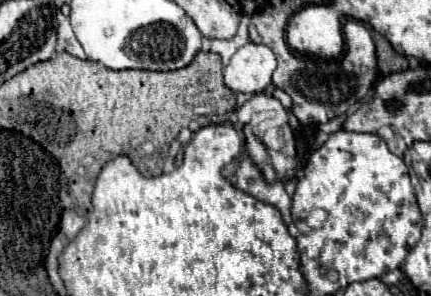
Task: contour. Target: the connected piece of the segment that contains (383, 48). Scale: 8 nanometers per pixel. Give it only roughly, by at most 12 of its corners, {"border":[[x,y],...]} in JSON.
{"border":[[372,31],[378,69],[382,75],[408,69],[404,55],[396,53],[386,37]]}

